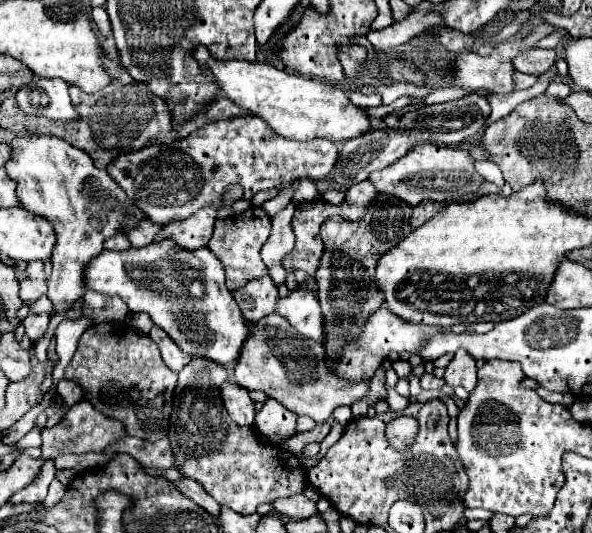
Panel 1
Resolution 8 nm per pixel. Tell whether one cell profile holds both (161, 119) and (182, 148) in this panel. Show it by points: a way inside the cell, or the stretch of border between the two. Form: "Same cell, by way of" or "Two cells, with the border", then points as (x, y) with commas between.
Two cells, with the border (107, 170), (107, 167), (117, 157), (125, 153), (139, 151), (139, 149), (149, 145), (169, 144), (172, 140), (186, 137), (209, 123), (250, 114)

